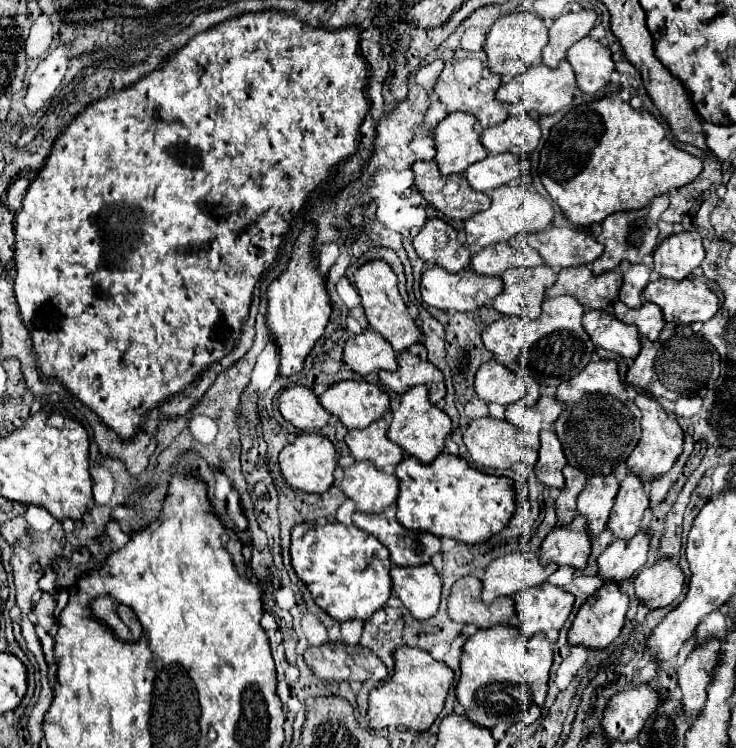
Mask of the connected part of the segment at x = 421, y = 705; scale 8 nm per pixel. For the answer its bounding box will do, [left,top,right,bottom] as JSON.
[369,648,453,732]

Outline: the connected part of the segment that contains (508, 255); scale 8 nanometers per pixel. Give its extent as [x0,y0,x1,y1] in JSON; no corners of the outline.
[471,242,543,276]

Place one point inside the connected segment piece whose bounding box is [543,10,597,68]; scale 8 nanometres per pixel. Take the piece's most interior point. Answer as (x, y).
(571, 27)

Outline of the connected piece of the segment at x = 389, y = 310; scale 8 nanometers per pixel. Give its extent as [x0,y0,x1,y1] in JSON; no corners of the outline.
[355,260,421,352]

